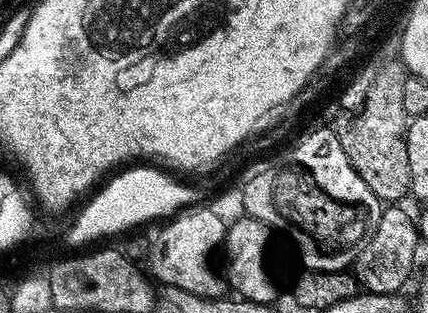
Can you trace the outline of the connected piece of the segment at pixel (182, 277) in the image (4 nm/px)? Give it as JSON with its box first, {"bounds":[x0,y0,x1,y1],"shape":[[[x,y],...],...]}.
{"bounds":[149,208,227,297],"shape":[[[186,208],[172,219],[149,229],[153,229],[149,233],[149,265],[158,282],[161,280],[165,285],[183,287],[183,291],[191,291],[195,295],[220,297],[226,292],[227,281],[222,274],[221,277],[217,274],[213,266],[213,252],[216,249],[218,252],[225,240],[221,229],[225,217],[213,209],[199,208]]]}

